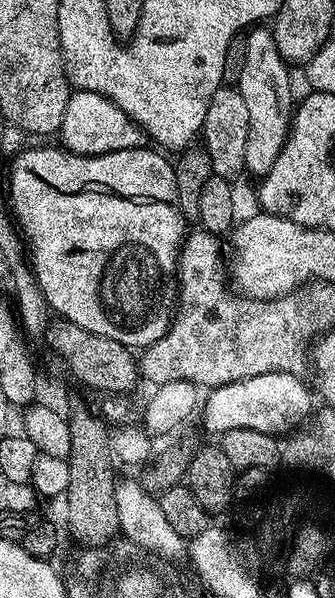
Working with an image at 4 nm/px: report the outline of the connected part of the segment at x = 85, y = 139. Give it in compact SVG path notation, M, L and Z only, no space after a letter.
M85 89L73 92L66 103L66 115L60 124L59 140L63 148L80 157L97 157L123 149L138 149L145 144L146 134L110 99Z

